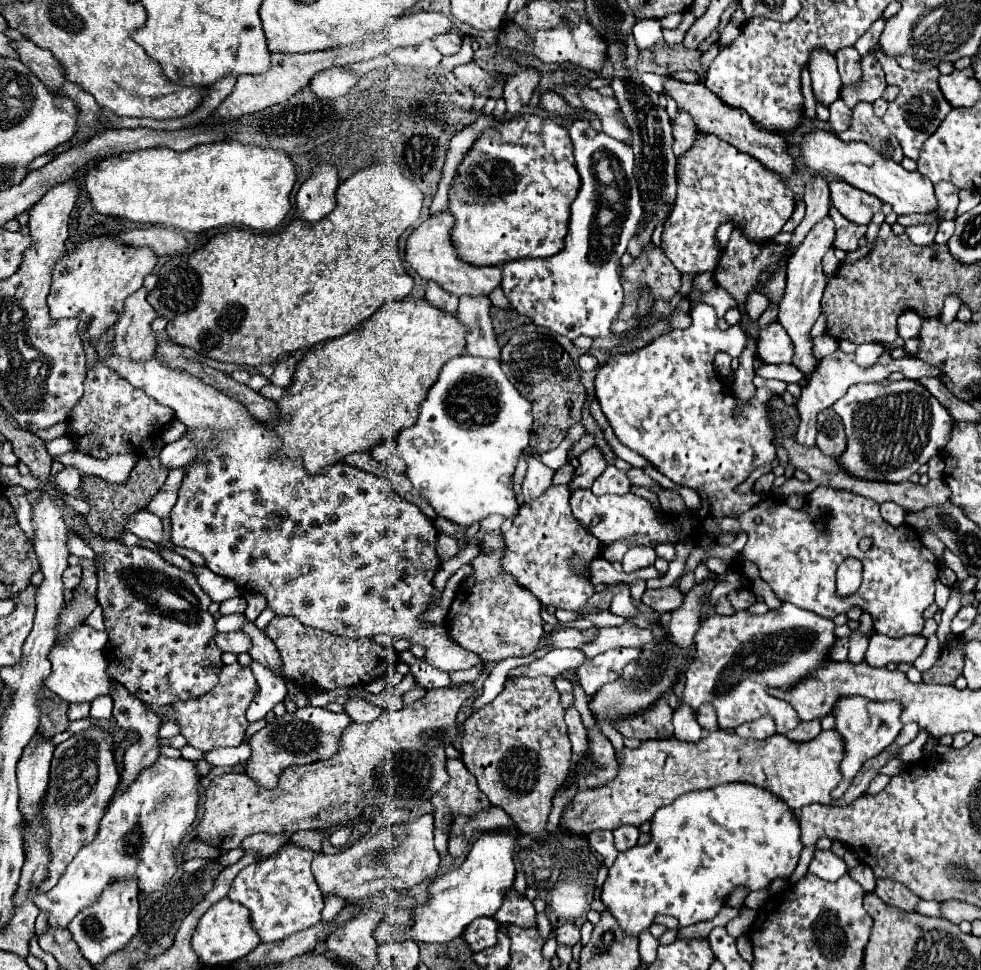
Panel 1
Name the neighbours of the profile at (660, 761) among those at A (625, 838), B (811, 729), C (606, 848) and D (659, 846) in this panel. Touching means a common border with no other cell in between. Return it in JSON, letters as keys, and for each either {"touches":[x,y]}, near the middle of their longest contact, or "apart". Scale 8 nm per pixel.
{"A":{"touches":[625,824]},"B":{"touches":[802,741]},"C":{"touches":[600,829]},"D":{"touches":[725,783]}}

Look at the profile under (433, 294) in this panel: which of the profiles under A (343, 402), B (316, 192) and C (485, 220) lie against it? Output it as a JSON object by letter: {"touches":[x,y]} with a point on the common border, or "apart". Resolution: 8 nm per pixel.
{"A":{"touches":[436,306]},"B":"apart","C":"apart"}

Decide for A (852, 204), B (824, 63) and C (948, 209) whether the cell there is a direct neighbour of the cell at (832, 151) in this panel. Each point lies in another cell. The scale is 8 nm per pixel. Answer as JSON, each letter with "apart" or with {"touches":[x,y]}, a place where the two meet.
{"A":{"touches":[857,188]},"B":"apart","C":{"touches":[935,198]}}

